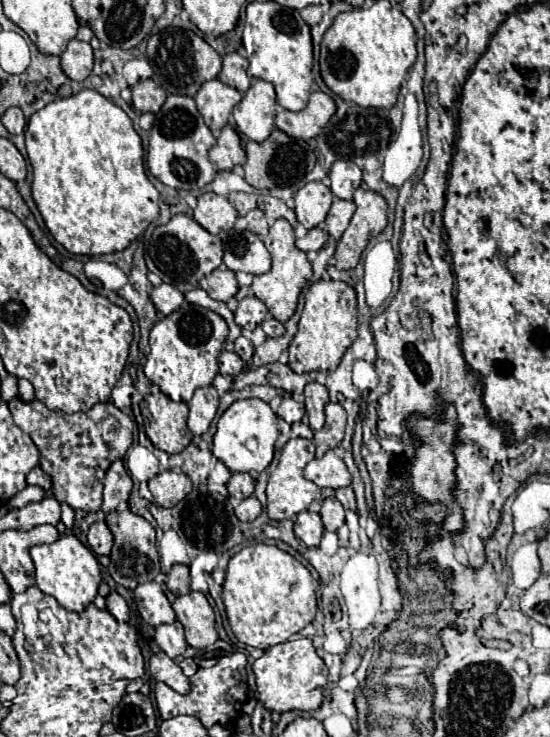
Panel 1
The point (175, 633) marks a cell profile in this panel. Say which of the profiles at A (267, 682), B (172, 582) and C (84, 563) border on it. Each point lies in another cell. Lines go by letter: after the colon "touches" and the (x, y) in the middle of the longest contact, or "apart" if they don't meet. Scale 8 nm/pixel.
A: apart
B: apart
C: apart

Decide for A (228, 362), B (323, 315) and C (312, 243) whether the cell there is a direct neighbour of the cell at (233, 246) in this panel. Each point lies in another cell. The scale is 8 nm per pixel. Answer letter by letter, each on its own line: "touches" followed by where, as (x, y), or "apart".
A: apart
B: apart
C: apart

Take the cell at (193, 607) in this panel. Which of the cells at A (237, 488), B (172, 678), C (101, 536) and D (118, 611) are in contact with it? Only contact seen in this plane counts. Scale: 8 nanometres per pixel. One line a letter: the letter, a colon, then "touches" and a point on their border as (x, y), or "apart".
A: apart
B: apart
C: apart
D: apart

